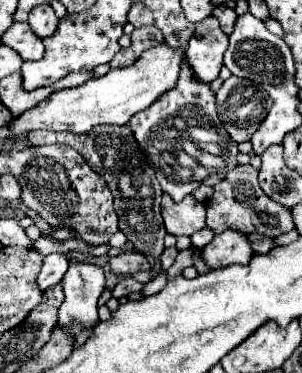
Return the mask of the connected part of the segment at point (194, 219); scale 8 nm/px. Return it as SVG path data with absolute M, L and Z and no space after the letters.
M163 193L161 215L167 233L175 237L193 235L205 227L205 203L197 201L193 195L187 195L183 201L171 201L171 197Z

